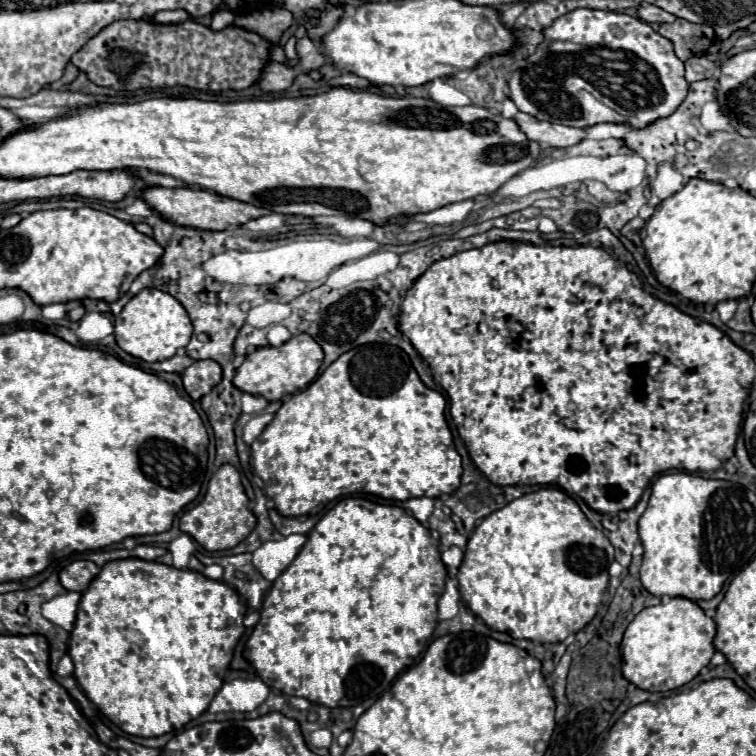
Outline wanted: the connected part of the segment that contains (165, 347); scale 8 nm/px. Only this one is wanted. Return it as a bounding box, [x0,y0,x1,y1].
[114,289,192,361]

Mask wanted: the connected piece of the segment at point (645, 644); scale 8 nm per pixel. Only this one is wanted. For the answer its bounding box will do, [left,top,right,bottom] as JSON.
[620,597,716,691]

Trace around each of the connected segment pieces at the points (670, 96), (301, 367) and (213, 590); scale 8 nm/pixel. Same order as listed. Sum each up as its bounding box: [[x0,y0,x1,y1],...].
[[508,9,690,129],[232,333,324,401],[68,559,246,737]]

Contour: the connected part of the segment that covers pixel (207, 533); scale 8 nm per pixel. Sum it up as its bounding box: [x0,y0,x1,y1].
[180,465,256,551]

